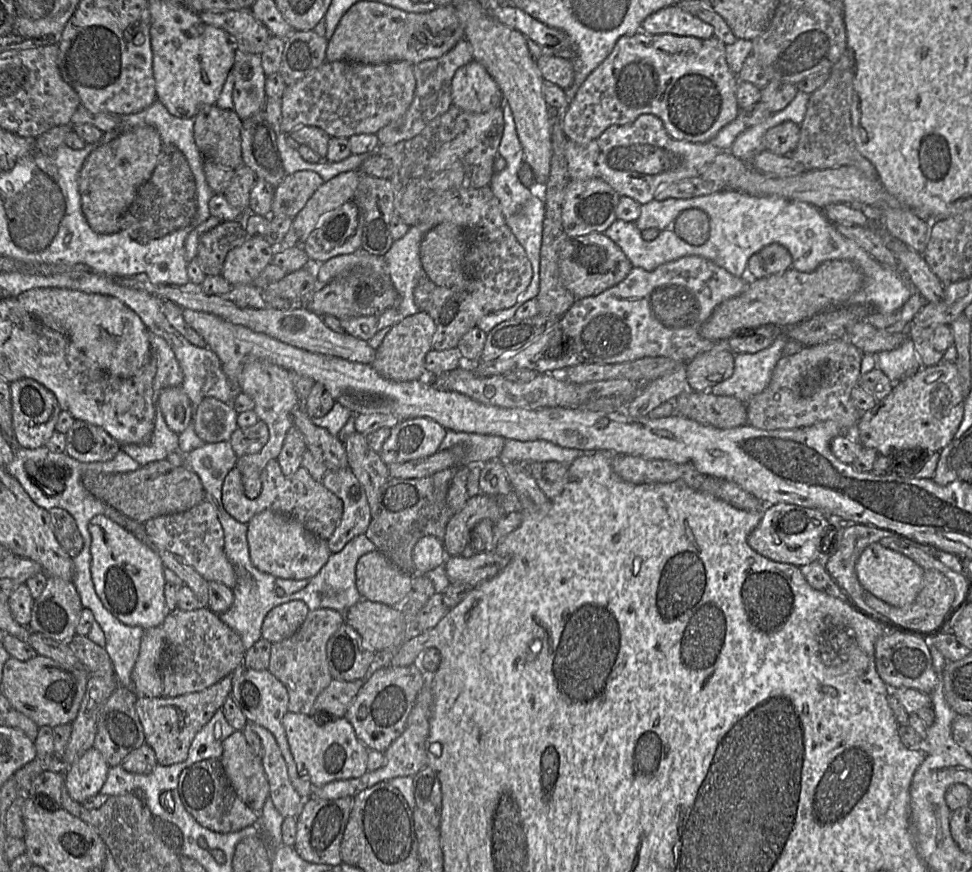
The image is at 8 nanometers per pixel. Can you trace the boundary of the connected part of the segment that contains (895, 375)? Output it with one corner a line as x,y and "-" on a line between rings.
909,337
897,348
881,352
875,356
877,368
892,383
897,383
922,367
914,343

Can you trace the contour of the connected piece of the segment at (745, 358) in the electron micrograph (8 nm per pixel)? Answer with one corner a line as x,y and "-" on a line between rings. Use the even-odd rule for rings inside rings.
783,331
772,345
764,350
753,354
736,354
733,375
712,387
709,392
718,396
733,396
747,403
768,386
788,340

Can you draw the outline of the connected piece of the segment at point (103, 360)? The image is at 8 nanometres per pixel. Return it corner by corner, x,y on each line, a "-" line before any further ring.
35,288
16,297
45,326
66,335
96,366
120,378
135,375
150,357
148,330
140,317
119,299
66,288

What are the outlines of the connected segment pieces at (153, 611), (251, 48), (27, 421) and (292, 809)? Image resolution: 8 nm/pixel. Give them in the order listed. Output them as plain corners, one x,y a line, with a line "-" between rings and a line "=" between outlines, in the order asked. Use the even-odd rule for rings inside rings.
105,515
94,516
89,522
88,529
91,535
92,581
104,606
124,624
144,629
161,626
169,611
164,597
165,566
158,553
=
250,8
198,14
204,23
223,29
237,52
261,54
271,37
268,29
255,18
=
30,378
15,380
10,385
12,429
19,447
33,449
45,446
55,432
61,411
55,395
42,384
=
247,723
262,744
262,764
269,783
269,797
283,817
298,817
305,800
293,787
286,762
273,734
261,725

